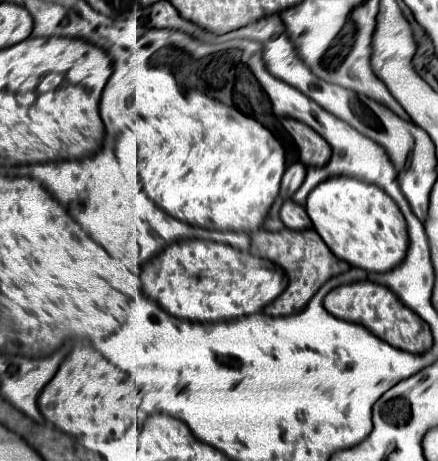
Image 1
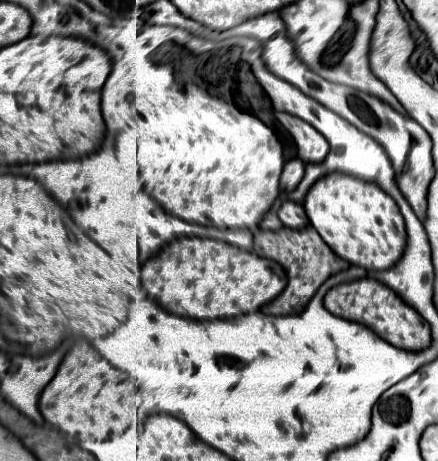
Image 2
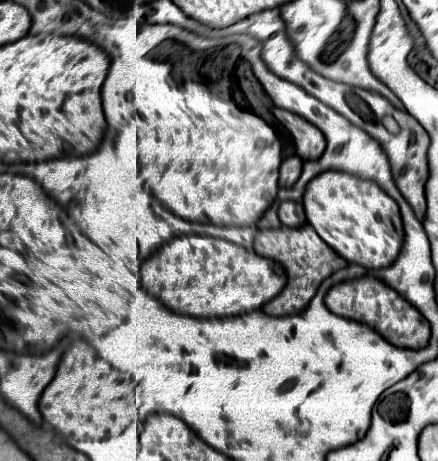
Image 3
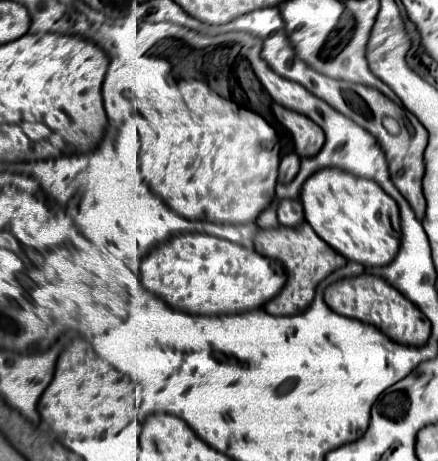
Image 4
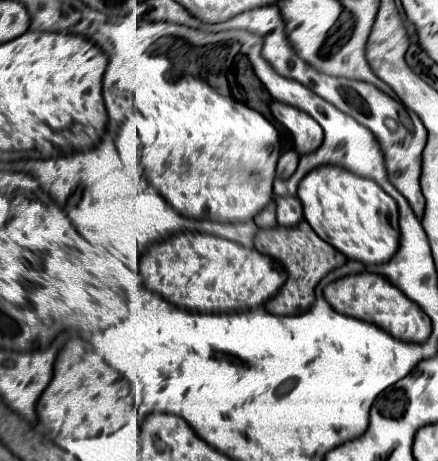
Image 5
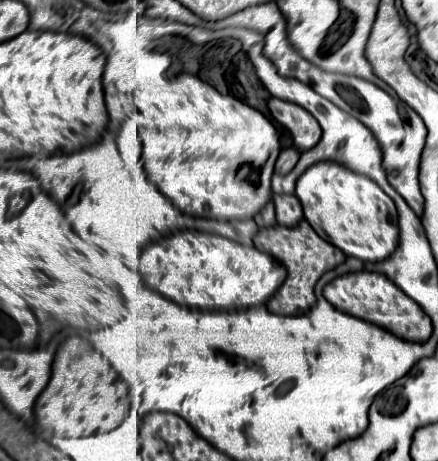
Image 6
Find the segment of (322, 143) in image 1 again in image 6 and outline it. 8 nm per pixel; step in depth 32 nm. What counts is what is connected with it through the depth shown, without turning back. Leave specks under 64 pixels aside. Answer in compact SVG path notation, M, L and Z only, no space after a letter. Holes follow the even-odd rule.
M272 98L268 102L268 108L272 116L292 132L294 146L298 148L298 152L306 152L320 142L322 128L310 112L304 112L304 108L290 102L282 102L278 98Z

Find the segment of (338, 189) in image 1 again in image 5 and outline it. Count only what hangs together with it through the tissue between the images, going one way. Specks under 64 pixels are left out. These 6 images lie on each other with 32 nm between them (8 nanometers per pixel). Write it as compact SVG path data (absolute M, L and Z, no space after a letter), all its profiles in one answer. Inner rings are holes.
M320 166L312 170L298 188L304 218L314 232L350 260L362 264L384 264L398 250L398 206L374 180L356 176L344 168Z

